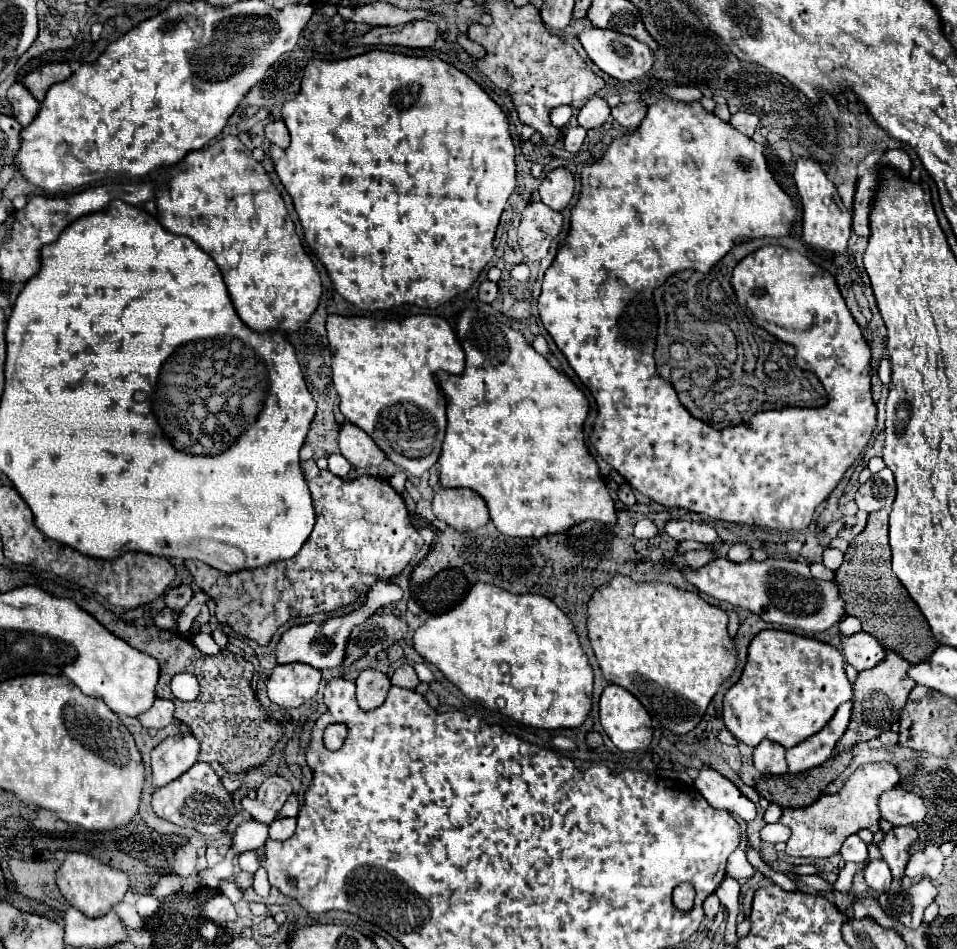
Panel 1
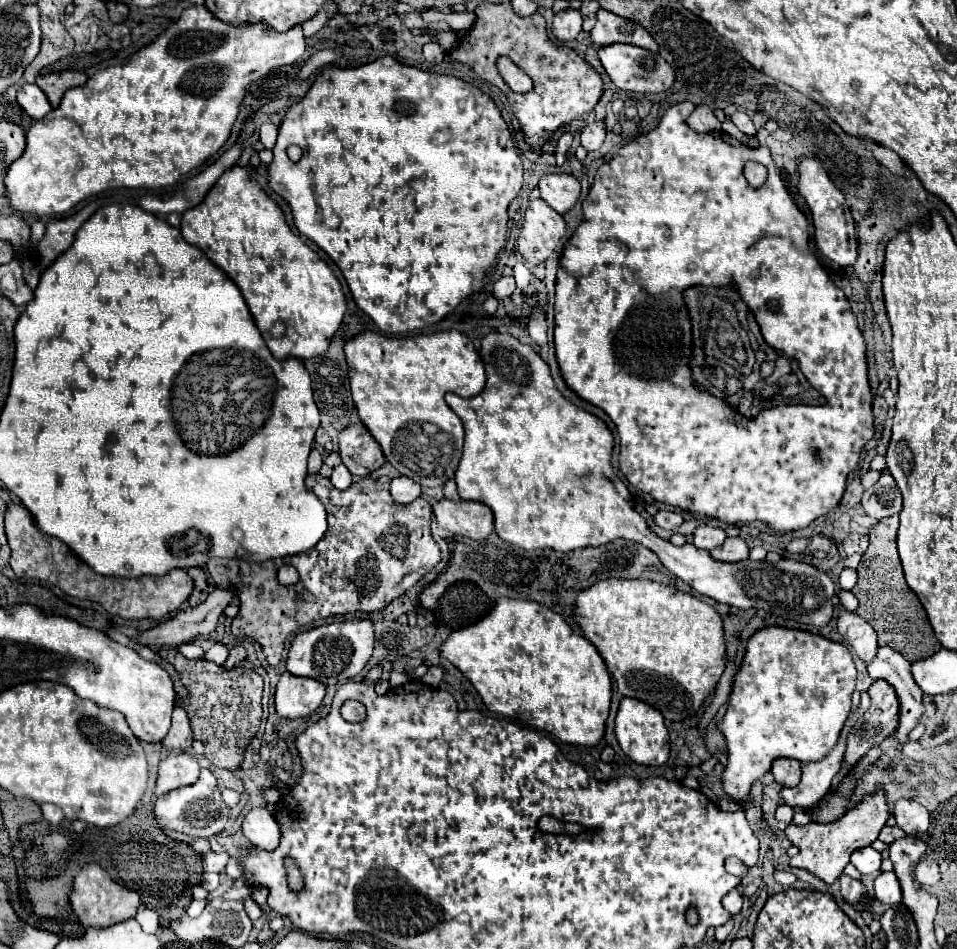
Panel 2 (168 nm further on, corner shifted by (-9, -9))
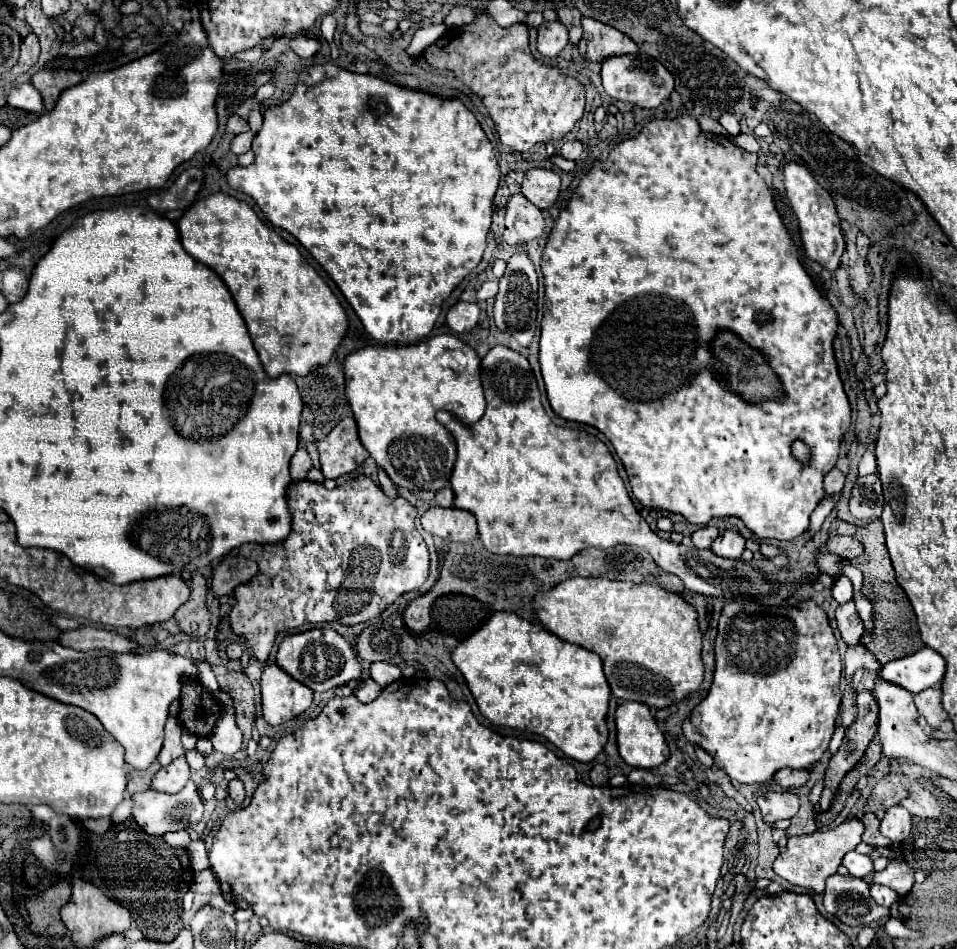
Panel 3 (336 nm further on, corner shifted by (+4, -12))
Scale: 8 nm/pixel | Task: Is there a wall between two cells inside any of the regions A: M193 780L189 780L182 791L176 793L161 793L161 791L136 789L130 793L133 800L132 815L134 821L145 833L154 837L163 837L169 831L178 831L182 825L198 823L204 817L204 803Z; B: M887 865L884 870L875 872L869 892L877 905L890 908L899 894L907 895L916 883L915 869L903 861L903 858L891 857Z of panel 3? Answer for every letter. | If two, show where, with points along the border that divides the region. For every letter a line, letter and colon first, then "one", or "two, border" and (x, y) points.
A: one
B: two, border (873, 883), (877, 882), (889, 886), (898, 894)

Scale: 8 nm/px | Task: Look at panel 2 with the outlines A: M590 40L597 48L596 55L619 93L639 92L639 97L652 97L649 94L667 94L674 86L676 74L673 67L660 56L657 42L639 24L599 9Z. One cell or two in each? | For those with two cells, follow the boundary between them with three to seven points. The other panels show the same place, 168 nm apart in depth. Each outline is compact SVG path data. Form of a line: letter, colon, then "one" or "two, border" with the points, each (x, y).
A: two, border (597, 49), (610, 43), (621, 42), (632, 43), (658, 52)

